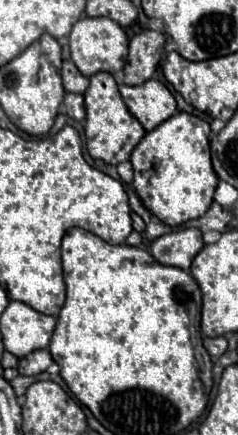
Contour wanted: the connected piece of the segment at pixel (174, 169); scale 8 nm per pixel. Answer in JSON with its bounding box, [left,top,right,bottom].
[130,112,218,226]

